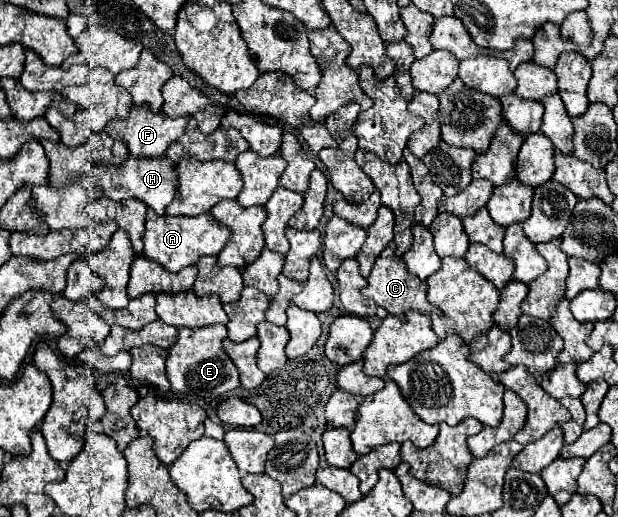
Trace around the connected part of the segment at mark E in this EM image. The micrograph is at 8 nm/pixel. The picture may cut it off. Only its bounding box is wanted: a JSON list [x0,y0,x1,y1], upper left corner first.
[167,324,239,398]

